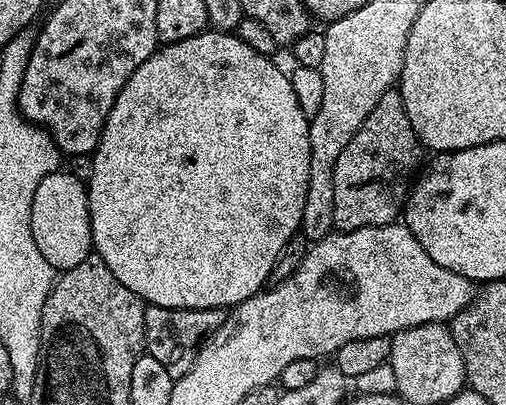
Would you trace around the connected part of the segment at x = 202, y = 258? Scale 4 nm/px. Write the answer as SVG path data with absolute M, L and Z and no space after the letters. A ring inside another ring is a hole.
M207 30L186 41L165 43L122 85L110 117L100 134L100 143L92 155L94 175L86 182L88 208L92 226L92 245L95 254L107 265L110 273L130 289L145 304L170 309L231 309L242 301L265 290L270 273L292 235L300 231L302 209L306 205L306 189L310 181L309 116L302 113L289 72L276 64L275 58L250 49L235 33Z

